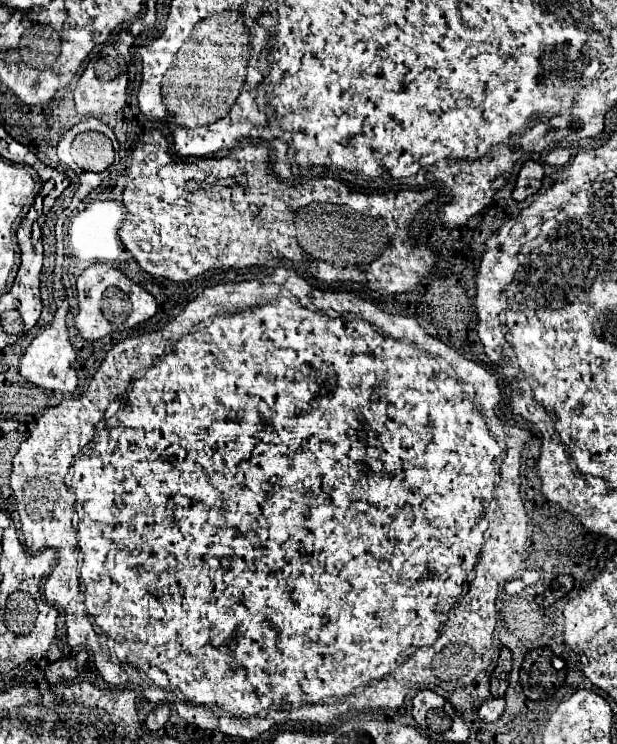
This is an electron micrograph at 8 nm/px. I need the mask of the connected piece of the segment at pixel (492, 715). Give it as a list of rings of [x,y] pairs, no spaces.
[[[487,699],[481,707],[479,707],[479,717],[481,721],[495,721],[499,719],[499,715],[505,709],[505,699]]]

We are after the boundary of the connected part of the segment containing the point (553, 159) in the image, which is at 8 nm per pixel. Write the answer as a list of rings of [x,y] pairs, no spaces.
[[[559,147],[559,149],[553,149],[549,155],[547,155],[547,163],[549,165],[555,165],[555,167],[563,167],[571,157],[571,151],[565,149],[565,147]]]

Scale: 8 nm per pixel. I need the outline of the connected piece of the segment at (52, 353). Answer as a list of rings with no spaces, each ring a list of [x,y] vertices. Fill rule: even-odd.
[[[67,305],[57,307],[51,325],[31,341],[25,355],[21,357],[21,365],[19,365],[19,371],[27,381],[31,381],[33,385],[37,385],[41,389],[59,391],[63,395],[73,393],[77,387],[77,373],[73,367],[75,353],[73,353],[73,347],[71,347],[69,335],[67,335],[67,309],[69,309]]]

